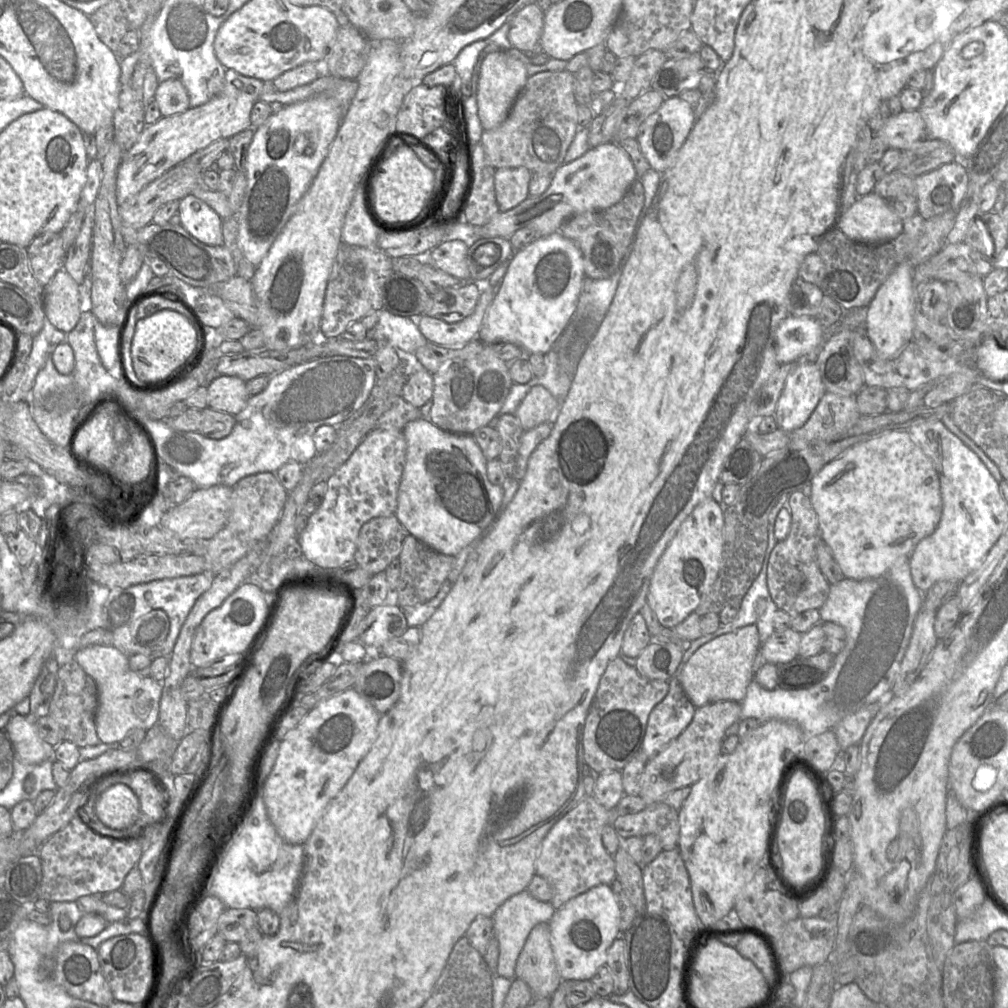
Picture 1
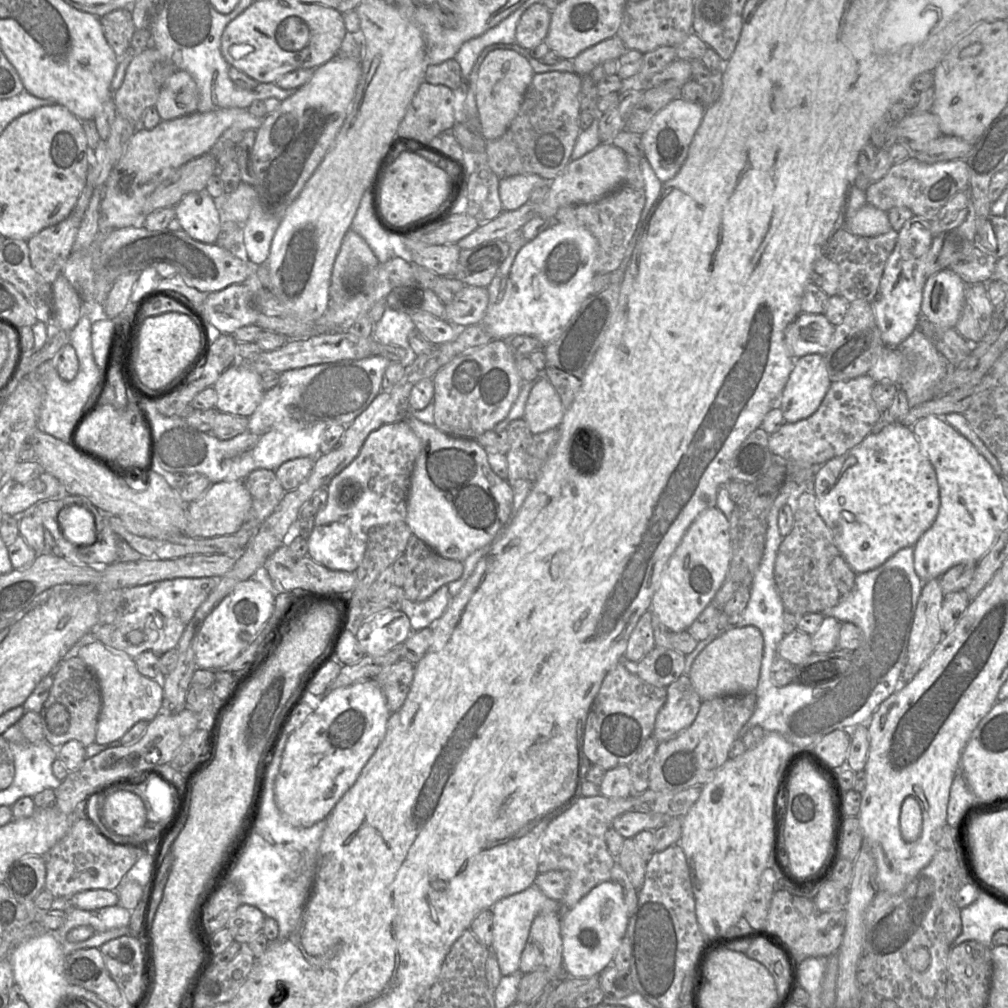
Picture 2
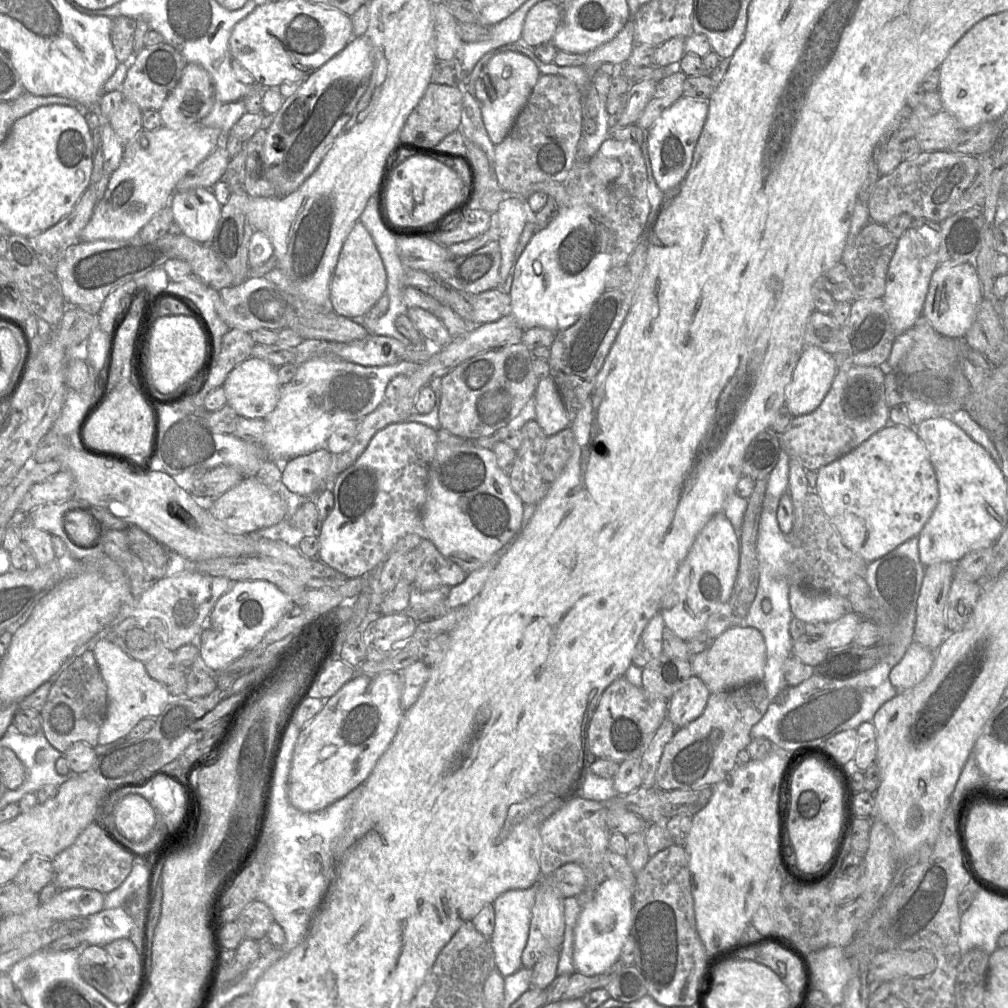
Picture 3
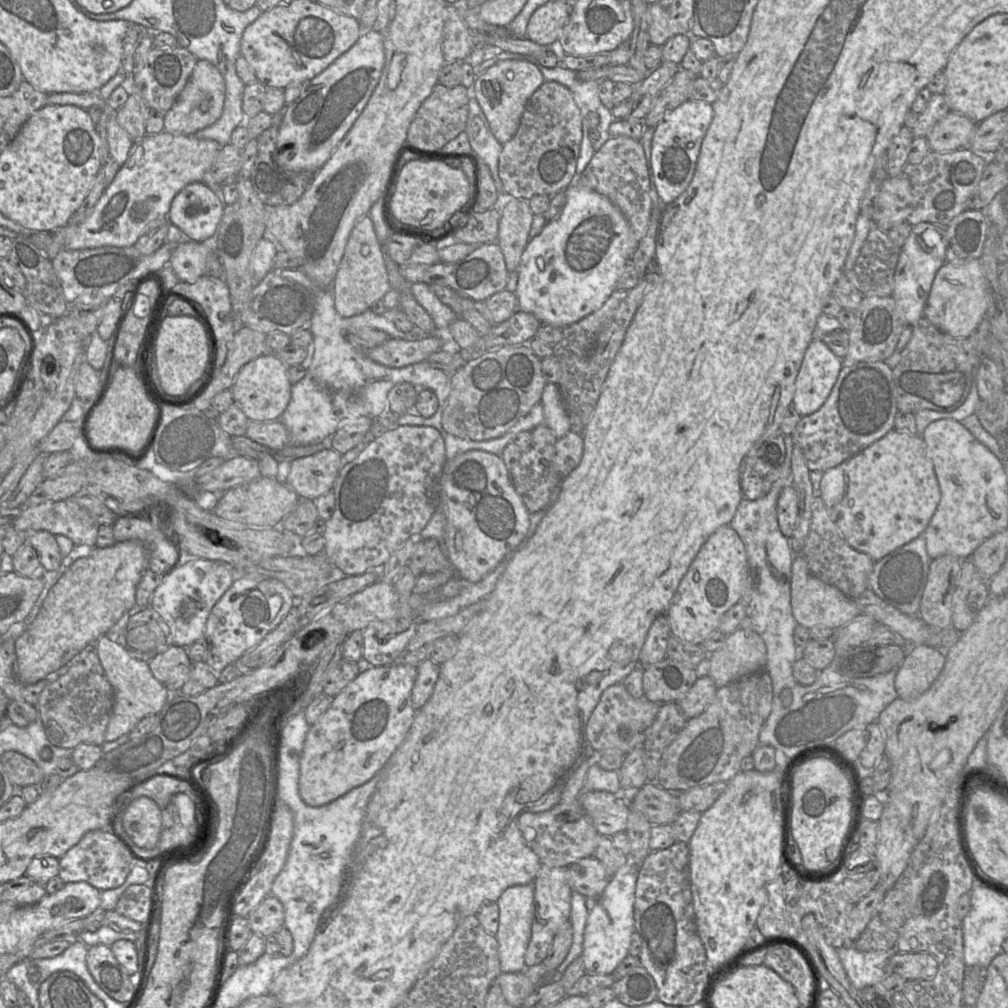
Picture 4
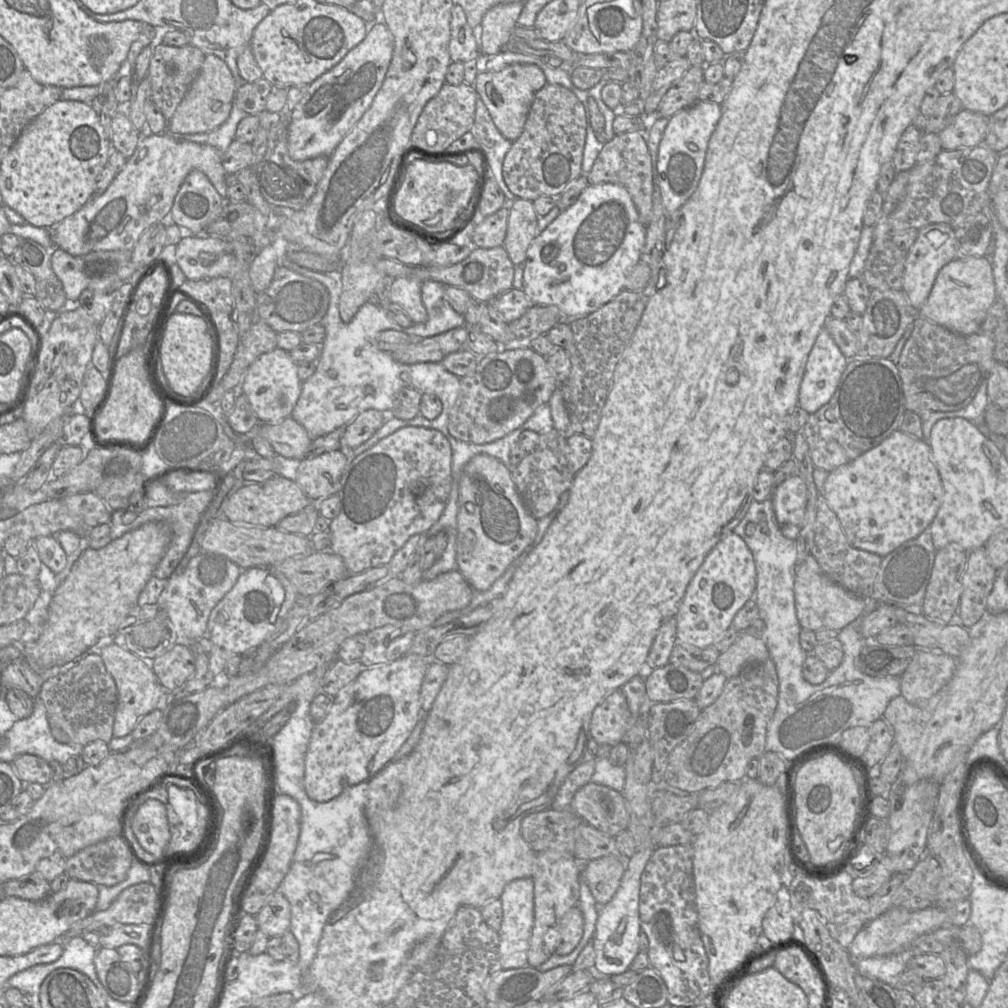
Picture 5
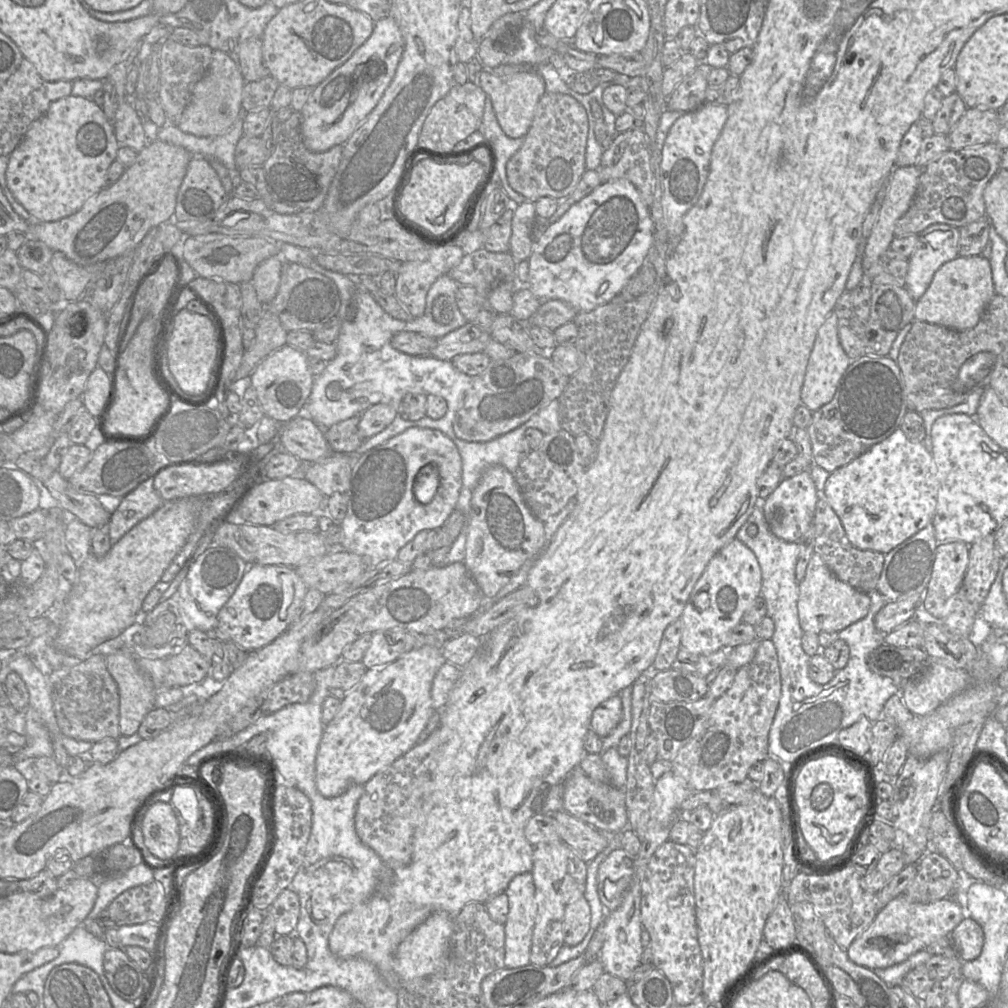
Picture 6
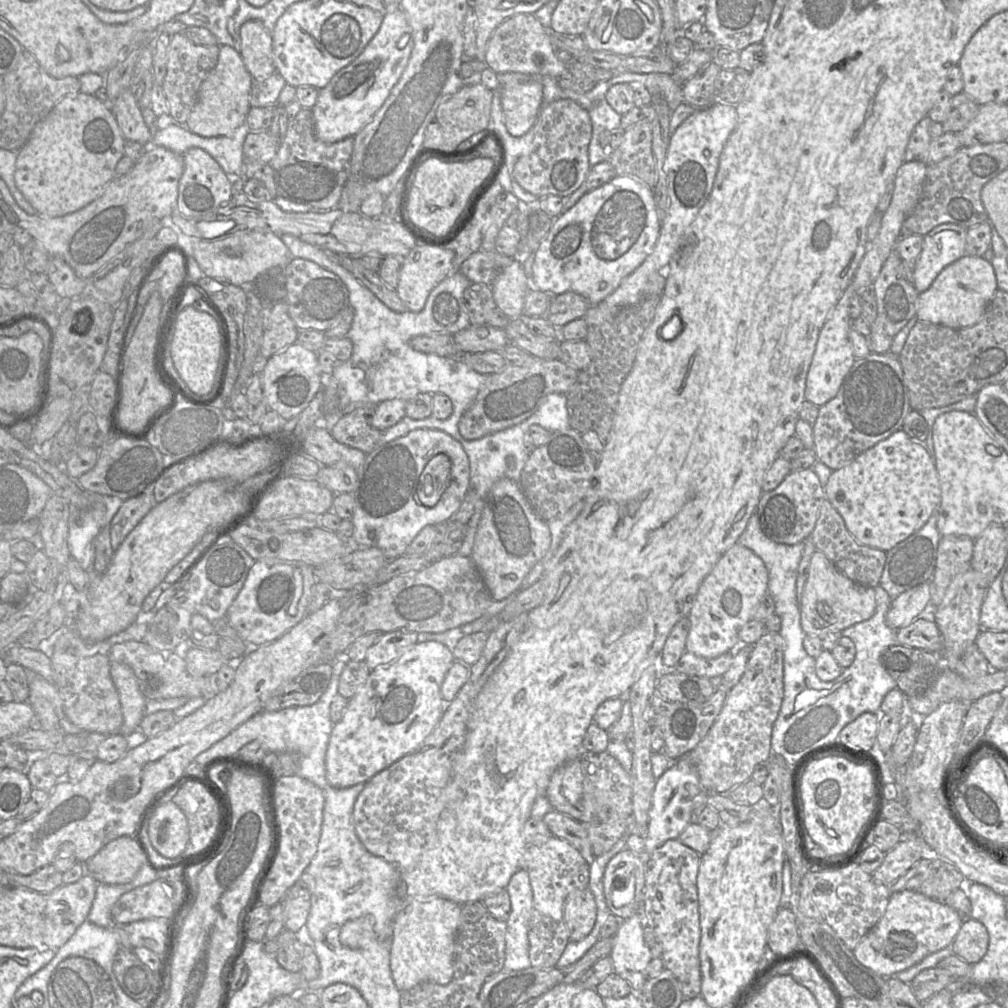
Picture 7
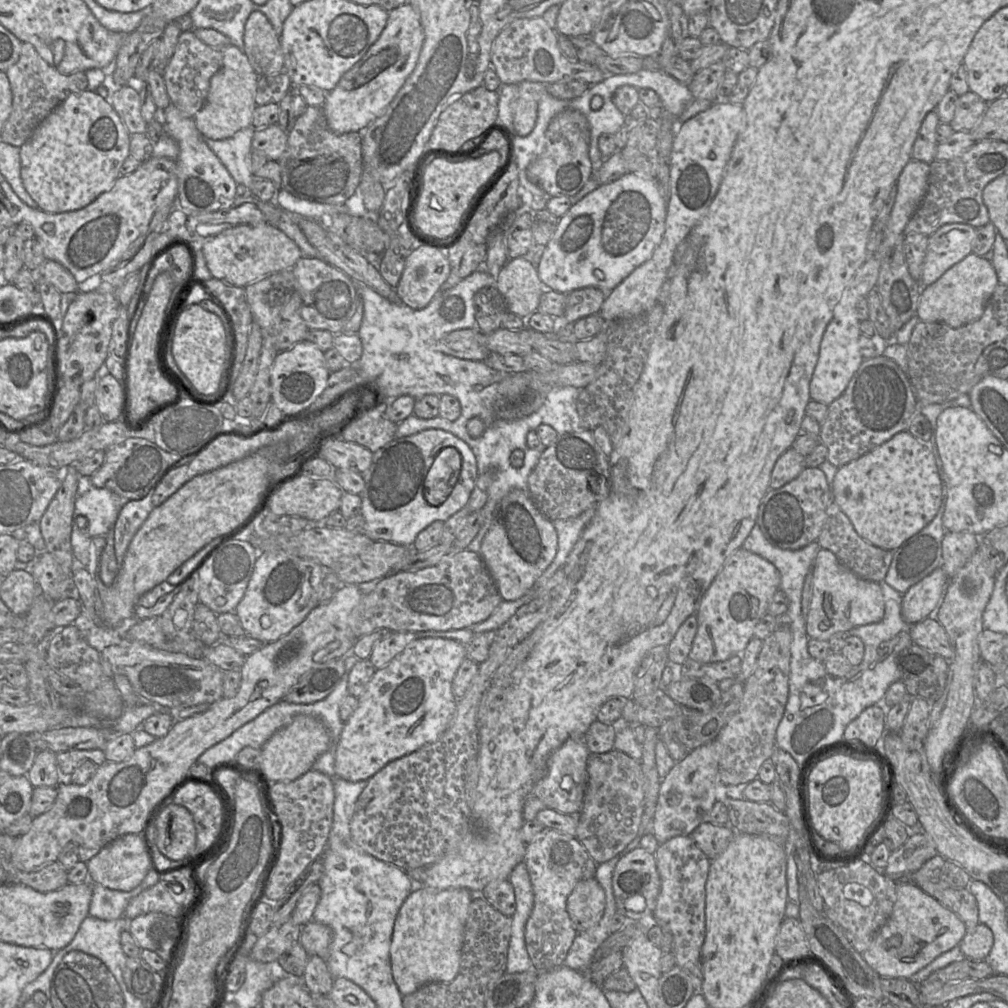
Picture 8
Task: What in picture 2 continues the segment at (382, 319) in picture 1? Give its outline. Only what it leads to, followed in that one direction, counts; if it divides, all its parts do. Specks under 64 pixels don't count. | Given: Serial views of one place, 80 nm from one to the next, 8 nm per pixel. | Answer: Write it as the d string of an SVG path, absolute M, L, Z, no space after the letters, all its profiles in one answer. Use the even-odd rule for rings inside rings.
M386 307L382 318L375 324L373 338L382 344L411 348L408 336L414 329L410 315Z

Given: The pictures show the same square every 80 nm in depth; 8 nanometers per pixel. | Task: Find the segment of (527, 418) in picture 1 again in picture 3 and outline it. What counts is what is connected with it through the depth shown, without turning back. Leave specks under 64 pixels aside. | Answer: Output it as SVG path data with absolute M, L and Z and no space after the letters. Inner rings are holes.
M551 376L539 379L533 398L535 421L547 436L555 435L571 426L562 397Z

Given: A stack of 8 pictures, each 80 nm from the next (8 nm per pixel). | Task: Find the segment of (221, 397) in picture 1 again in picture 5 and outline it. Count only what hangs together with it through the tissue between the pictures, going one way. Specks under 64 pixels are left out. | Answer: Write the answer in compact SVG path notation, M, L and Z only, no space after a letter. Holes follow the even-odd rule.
M277 347L257 358L246 371L238 392L247 397L260 423L276 424L291 416L303 383L298 376L297 367L298 363L289 352Z

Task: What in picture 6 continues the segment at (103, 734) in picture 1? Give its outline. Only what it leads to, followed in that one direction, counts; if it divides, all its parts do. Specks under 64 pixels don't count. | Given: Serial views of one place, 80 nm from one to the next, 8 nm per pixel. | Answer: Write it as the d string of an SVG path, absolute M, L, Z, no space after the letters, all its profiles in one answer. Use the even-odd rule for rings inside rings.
M118 651L108 654L106 656L106 667L118 688L120 734L122 736L133 735L137 733L146 714L154 708L155 688L128 653Z

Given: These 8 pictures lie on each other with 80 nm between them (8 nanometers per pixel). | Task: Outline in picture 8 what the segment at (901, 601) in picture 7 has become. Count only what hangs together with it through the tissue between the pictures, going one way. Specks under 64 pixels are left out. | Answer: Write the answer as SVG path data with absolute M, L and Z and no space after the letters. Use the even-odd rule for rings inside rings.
M942 567L933 570L911 586L902 597L901 613L908 624L916 624L930 614L939 599L944 598L950 578Z

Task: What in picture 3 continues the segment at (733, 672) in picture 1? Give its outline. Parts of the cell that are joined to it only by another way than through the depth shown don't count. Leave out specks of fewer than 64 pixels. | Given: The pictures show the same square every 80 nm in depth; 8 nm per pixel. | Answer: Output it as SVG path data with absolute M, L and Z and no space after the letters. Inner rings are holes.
M730 627L712 641L707 651L704 667L698 677L710 694L763 681L766 646L762 634L757 629Z

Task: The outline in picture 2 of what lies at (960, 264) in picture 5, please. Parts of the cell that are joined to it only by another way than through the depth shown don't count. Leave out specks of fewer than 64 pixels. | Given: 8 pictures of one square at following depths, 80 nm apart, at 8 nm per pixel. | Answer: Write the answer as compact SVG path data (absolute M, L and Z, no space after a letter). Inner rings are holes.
M949 268L928 277L922 294L922 317L941 328L955 328L967 283Z

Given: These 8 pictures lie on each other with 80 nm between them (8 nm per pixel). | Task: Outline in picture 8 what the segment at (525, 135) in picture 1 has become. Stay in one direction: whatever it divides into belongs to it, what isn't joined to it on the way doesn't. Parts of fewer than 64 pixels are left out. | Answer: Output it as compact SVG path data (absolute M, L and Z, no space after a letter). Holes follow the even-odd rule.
M565 110L552 118L545 133L544 150L526 168L527 178L551 197L573 196L593 175L589 158L590 128L577 110Z

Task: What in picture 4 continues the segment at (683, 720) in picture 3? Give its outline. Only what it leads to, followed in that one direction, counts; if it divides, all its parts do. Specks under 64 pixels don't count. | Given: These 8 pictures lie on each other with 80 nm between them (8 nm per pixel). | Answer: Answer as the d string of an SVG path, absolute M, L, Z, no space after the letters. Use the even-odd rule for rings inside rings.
M699 677L686 695L676 703L689 720L705 711L714 700L716 691L717 687L711 677Z

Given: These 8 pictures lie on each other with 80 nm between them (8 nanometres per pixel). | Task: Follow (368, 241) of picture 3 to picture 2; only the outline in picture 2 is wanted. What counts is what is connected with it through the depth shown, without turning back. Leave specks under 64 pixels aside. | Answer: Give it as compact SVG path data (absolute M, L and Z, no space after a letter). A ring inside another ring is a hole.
M349 230L336 256L329 296L332 302L345 303L351 294L365 286L369 272L373 272L380 262L366 241L355 231Z

